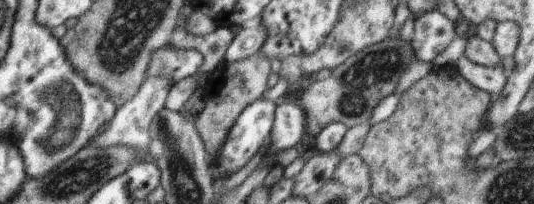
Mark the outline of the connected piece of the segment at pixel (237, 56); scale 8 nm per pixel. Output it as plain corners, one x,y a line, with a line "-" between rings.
263,24
255,25
255,27
242,26
227,49
224,61
233,63
257,53
268,40
267,31

